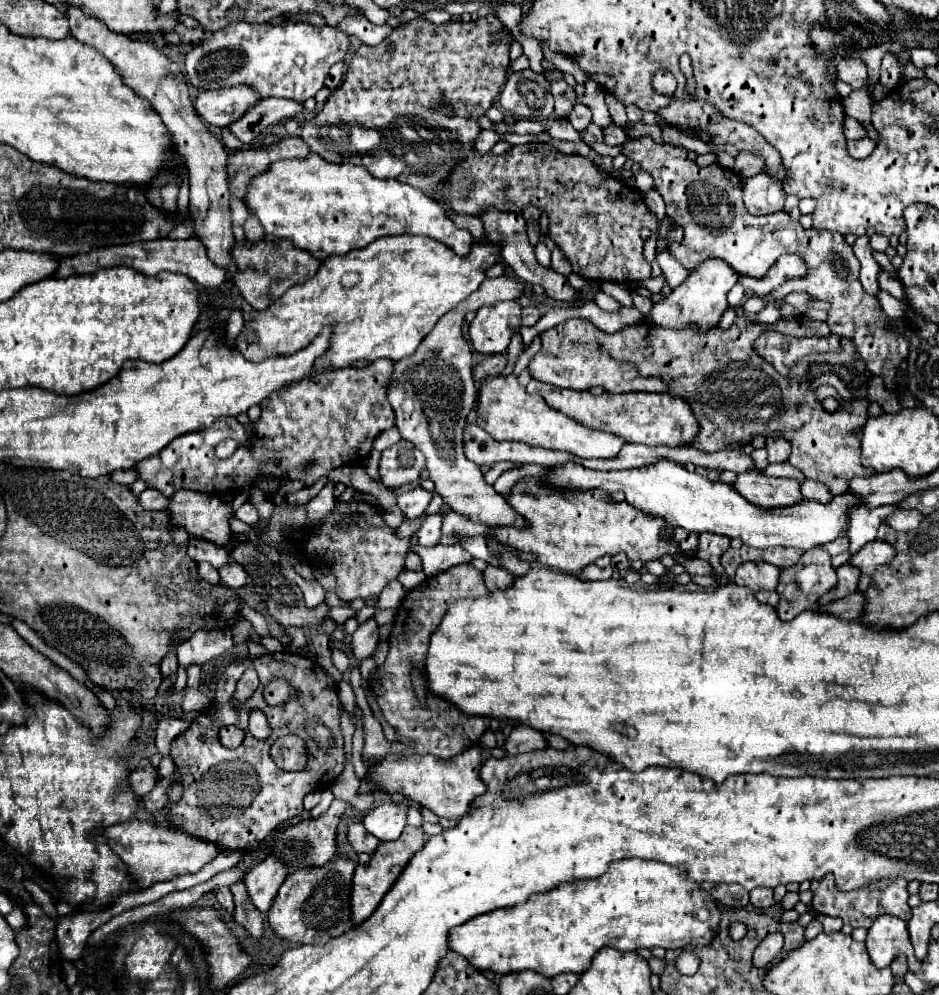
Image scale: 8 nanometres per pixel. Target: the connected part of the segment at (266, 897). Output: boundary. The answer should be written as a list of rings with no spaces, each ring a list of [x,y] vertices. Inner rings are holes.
[[[267,857],[259,865],[255,865],[243,879],[249,899],[255,905],[257,911],[267,913],[271,907],[273,897],[277,895],[277,889],[287,877],[287,867],[283,861],[275,857]]]

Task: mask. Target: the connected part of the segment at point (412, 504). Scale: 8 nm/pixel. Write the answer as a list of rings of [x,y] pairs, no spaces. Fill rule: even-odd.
[[[415,487],[409,493],[397,495],[397,505],[407,521],[415,521],[419,517],[425,517],[429,501],[431,501],[431,493],[427,493],[423,487]]]

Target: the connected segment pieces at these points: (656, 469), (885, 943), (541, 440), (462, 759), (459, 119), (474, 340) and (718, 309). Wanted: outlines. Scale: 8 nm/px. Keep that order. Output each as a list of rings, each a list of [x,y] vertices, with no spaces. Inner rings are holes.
[[[659,461],[647,467],[629,469],[629,471],[589,471],[577,463],[557,465],[543,477],[545,483],[559,489],[605,489],[605,491],[623,491],[627,503],[639,511],[645,511],[651,517],[665,519],[671,527],[681,527],[691,533],[717,533],[729,539],[741,537],[749,547],[799,547],[811,549],[823,543],[837,539],[847,531],[847,509],[859,505],[855,495],[835,495],[833,503],[821,505],[813,499],[803,499],[793,507],[783,509],[763,509],[747,503],[733,485],[713,483],[707,477],[689,473],[685,467],[673,461]]]
[[[883,915],[875,919],[873,927],[867,931],[867,953],[875,967],[889,967],[897,955],[907,955],[909,971],[919,971],[921,961],[913,953],[913,945],[909,941],[907,923],[895,919],[893,915]]]
[[[513,373],[507,377],[501,377],[501,375],[487,377],[483,381],[479,391],[477,425],[485,429],[495,441],[523,441],[533,447],[567,451],[585,459],[617,457],[617,453],[625,445],[625,439],[619,439],[617,435],[611,435],[605,431],[591,431],[589,427],[583,427],[581,423],[567,419],[567,415],[551,409],[541,395],[537,393],[529,395],[525,387],[517,383],[517,377]]]
[[[469,747],[467,751],[455,755],[453,759],[435,759],[435,755],[395,755],[387,753],[377,757],[369,765],[367,783],[373,783],[377,789],[383,787],[385,793],[401,793],[413,803],[433,811],[437,817],[447,817],[459,821],[467,815],[469,803],[485,793],[485,785],[479,779],[481,769],[481,751],[479,747]]]
[[[491,13],[469,23],[457,21],[435,25],[429,21],[413,19],[395,27],[391,35],[379,45],[361,45],[347,65],[343,85],[331,93],[323,111],[317,115],[319,131],[311,131],[311,123],[315,123],[315,117],[309,119],[303,125],[303,141],[311,147],[313,153],[321,155],[327,161],[343,163],[343,159],[351,155],[351,163],[357,163],[353,157],[361,155],[361,165],[377,179],[395,179],[421,189],[431,197],[433,191],[439,191],[439,185],[443,185],[447,173],[451,173],[451,169],[459,161],[463,161],[463,157],[475,147],[473,141],[481,131],[477,119],[485,115],[485,111],[493,105],[493,99],[499,95],[505,83],[509,67],[509,47],[513,39],[507,39],[507,35],[503,35],[503,39],[495,43],[495,31],[507,31],[507,27]],[[331,125],[375,129],[379,131],[381,141],[371,151],[349,153],[343,133],[335,131],[335,127]]]
[[[503,301],[485,305],[469,323],[469,341],[477,353],[497,355],[503,353],[511,337],[521,327],[521,305]]]
[[[719,259],[703,261],[699,267],[695,267],[695,271],[689,273],[689,277],[677,289],[671,291],[669,297],[665,297],[665,301],[653,305],[649,317],[655,325],[669,329],[685,329],[687,325],[695,325],[697,331],[707,331],[719,323],[721,313],[729,307],[727,293],[738,279],[739,275],[727,263]]]

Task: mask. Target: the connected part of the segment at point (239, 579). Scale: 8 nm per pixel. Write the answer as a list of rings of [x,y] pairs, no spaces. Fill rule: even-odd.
[[[227,563],[225,567],[219,569],[219,575],[221,575],[221,585],[229,589],[241,589],[247,581],[247,573],[243,571],[243,567],[239,567],[239,563]]]

